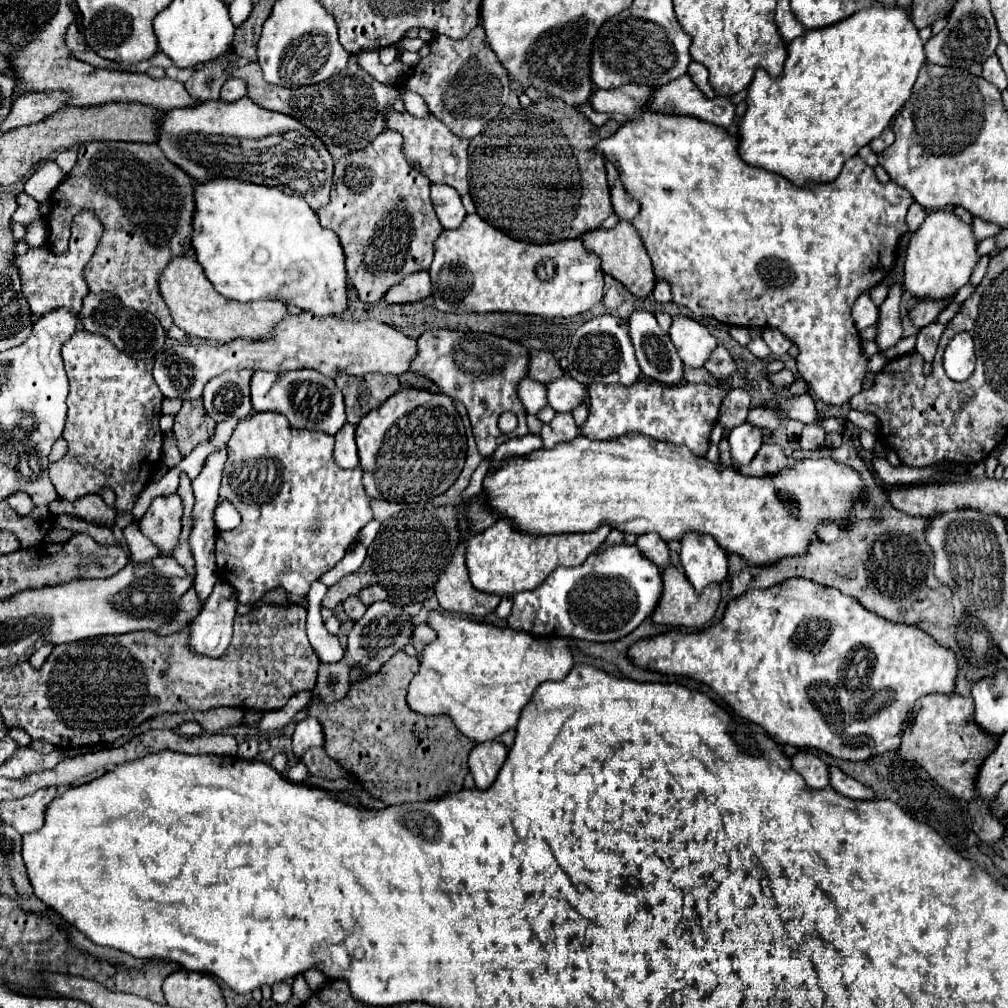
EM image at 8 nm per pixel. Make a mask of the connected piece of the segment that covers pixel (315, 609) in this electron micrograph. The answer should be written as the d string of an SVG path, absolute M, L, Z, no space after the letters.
M315 582L307 594L307 598L309 598L307 636L321 662L339 662L345 654L345 648L341 646L341 642L335 634L327 632L327 628L321 620L321 604L317 604L317 596L325 596L325 592L327 592L327 586L321 582Z

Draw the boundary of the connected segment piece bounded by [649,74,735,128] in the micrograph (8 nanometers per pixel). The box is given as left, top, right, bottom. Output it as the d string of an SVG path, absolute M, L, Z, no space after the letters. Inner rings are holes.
M685 74L683 78L677 78L665 86L661 86L655 94L655 100L651 102L649 110L667 112L667 114L689 114L699 120L717 124L717 126L731 126L735 118L735 104L729 98L719 98L719 104L725 106L723 114L713 114L715 100L709 100Z

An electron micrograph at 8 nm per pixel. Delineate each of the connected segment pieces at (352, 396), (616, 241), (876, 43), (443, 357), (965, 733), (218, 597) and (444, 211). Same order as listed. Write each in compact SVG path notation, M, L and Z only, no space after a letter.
M367 374L367 376L339 376L335 378L337 388L345 398L347 422L357 424L369 410L381 406L391 394L395 394L401 384L395 376L387 374Z
M621 220L613 230L603 230L603 228L591 230L591 232L581 236L581 242L585 244L585 248L589 252L595 252L601 258L603 272L613 276L617 282L621 282L633 296L647 298L653 292L655 276L653 276L651 260L649 260L649 256L643 248L643 242L641 242L641 238L631 222Z
M873 4L869 8L861 8L857 10L855 14L851 14L849 18L837 22L837 24L831 24L831 26L825 26L825 28L819 28L819 30L807 30L803 36L795 38L791 44L789 44L789 56L787 56L787 62L785 62L785 68L781 72L779 78L771 78L767 72L759 70L749 86L749 96L747 96L747 112L739 124L739 138L741 138L741 158L753 166L761 166L765 170L771 170L771 172L777 172L781 176L785 176L787 180L791 180L793 184L797 186L803 186L805 182L831 182L839 176L843 164L847 158L855 156L863 146L867 146L873 138L877 138L887 126L889 122L893 120L893 116L903 108L905 100L911 96L911 90L913 90L913 84L917 80L917 74L919 74L919 68L923 66L925 62L925 52L923 52L923 42L917 34L917 28L911 24L911 16L907 14L905 8L901 6L885 6L885 4Z
M429 330L417 338L417 354L409 364L409 372L429 378L439 386L443 394L465 404L473 438L481 456L491 456L491 452L509 440L509 434L503 434L497 428L499 414L513 412L519 418L519 426L513 436L527 436L527 412L517 394L519 382L527 376L529 368L529 350L509 338L495 334L477 334L477 332L455 332L455 330Z
M927 694L915 702L909 726L905 728L897 756L919 764L947 792L961 800L971 800L975 768L995 750L995 740L979 730L973 720L973 700L951 694Z
M217 580L213 592L209 594L209 600L191 626L189 644L193 652L217 658L227 650L231 642L237 604L239 602L235 588L225 580Z
M433 184L431 200L433 200L433 208L445 230L455 230L461 226L467 212L465 212L465 208L461 204L461 196L457 194L455 188L451 188L447 184Z

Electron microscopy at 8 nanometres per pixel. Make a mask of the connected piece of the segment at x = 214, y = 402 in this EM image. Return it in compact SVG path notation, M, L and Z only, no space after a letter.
M227 370L207 382L203 392L203 404L207 414L215 422L223 422L227 416L245 418L251 414L249 380L251 370Z

